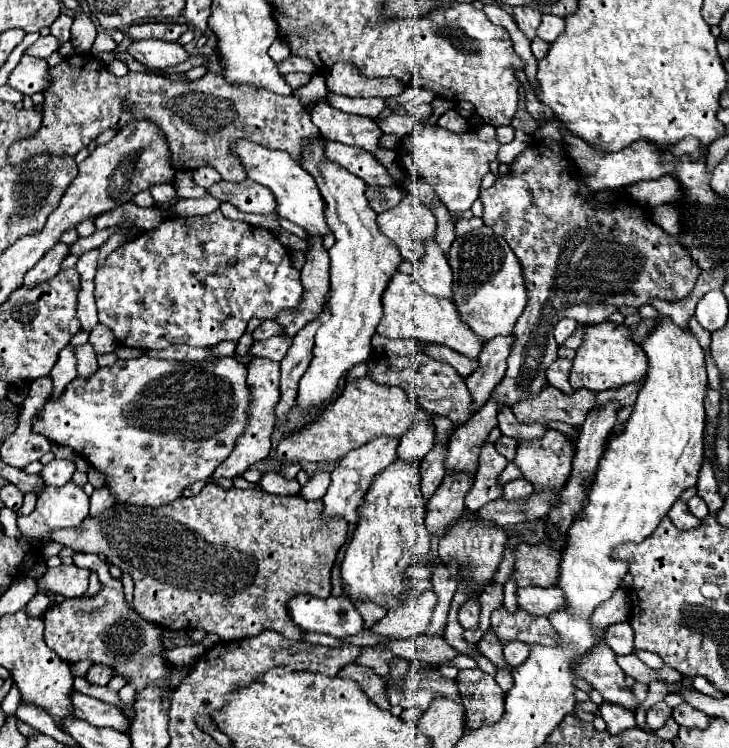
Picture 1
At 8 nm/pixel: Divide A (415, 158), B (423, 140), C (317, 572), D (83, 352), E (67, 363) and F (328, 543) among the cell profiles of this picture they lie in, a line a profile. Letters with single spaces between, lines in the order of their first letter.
A B
C F
D
E

